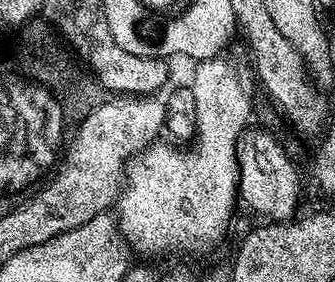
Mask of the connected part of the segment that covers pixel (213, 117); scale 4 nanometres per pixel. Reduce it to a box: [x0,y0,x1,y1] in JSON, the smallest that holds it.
[113,56,251,256]

